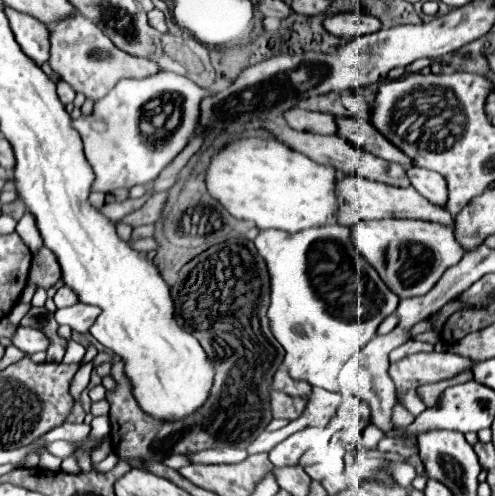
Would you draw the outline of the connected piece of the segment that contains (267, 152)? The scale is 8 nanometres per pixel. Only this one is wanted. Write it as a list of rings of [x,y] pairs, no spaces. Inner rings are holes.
[[[262,138],[232,142],[212,158],[206,174],[208,192],[212,192],[232,216],[250,220],[260,230],[276,228],[284,232],[300,232],[336,222],[334,216],[342,206],[342,198],[336,194],[338,182],[340,174],[334,168],[316,164],[280,140]]]

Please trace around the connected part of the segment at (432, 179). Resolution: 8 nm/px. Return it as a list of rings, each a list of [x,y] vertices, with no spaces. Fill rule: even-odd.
[[[408,166],[406,168],[406,174],[410,178],[410,184],[428,200],[432,200],[434,204],[440,204],[444,206],[446,204],[446,180],[432,172],[432,170],[426,170],[426,168],[416,168],[416,166]]]

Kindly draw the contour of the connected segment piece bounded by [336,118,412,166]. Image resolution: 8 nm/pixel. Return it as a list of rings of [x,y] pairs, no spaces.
[[[348,118],[348,120],[338,120],[338,128],[340,128],[340,136],[344,136],[346,140],[350,140],[352,144],[356,144],[356,148],[364,148],[366,152],[408,166],[410,164],[410,156],[404,156],[404,152],[394,146],[388,138],[384,138],[370,120],[362,120],[362,118]]]

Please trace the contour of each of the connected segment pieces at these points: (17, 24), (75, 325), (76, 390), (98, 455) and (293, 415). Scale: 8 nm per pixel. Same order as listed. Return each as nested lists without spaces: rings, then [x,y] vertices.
[[[4,6],[4,12],[10,20],[10,28],[12,28],[22,52],[28,58],[32,58],[38,66],[42,66],[48,60],[48,30],[46,30],[46,26],[38,18],[18,12],[10,6]]]
[[[74,304],[74,306],[68,306],[68,308],[60,308],[56,310],[56,322],[58,324],[66,324],[70,326],[72,330],[78,330],[78,332],[88,332],[88,328],[92,326],[92,320],[96,320],[96,316],[100,314],[100,308],[96,306],[86,306],[86,304]]]
[[[88,362],[88,364],[82,364],[80,370],[76,372],[76,380],[72,380],[72,396],[76,396],[76,400],[80,400],[80,392],[88,386],[92,368],[94,368],[94,364]]]
[[[107,438],[104,443],[102,443],[99,447],[94,449],[91,453],[91,462],[92,466],[94,464],[98,464],[104,458],[106,458],[111,452],[113,452],[113,447],[111,445],[111,439]]]
[[[270,388],[270,406],[272,406],[272,418],[286,418],[286,420],[296,420],[306,404],[308,396],[290,396],[286,392],[278,392],[276,388]]]

